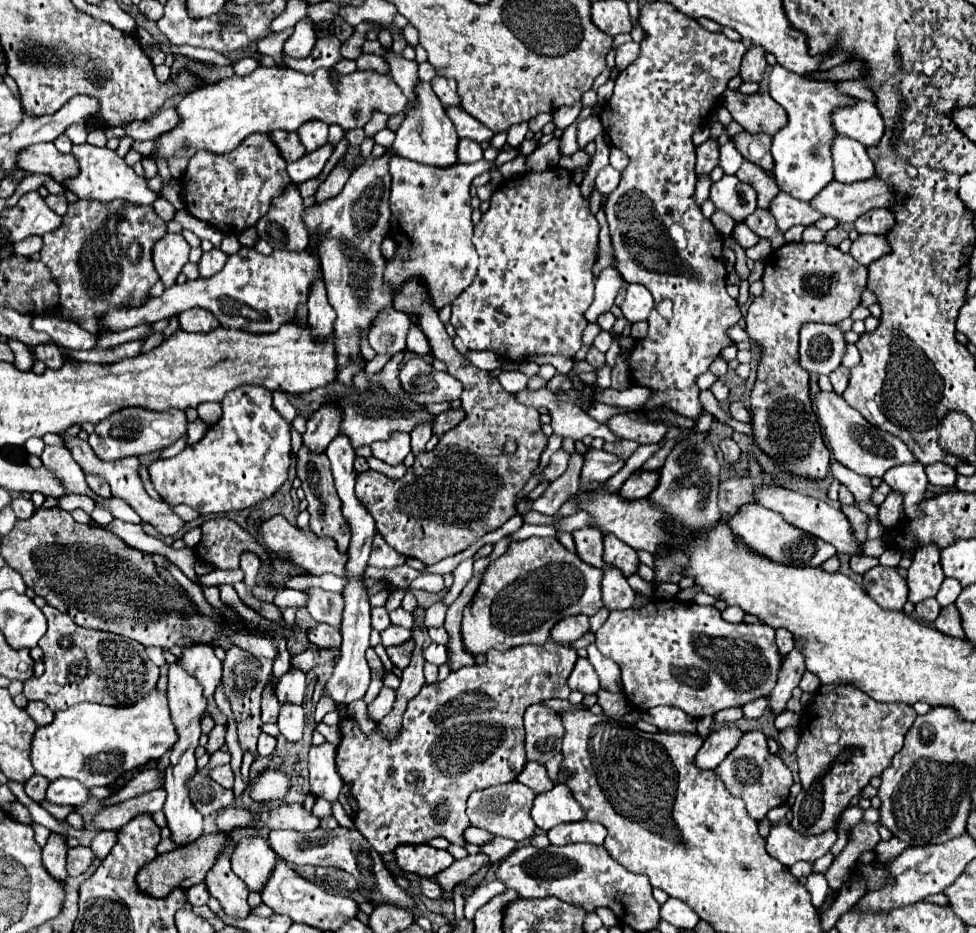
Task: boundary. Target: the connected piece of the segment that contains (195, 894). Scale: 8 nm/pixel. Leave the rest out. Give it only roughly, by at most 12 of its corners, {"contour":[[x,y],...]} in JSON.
{"contour":[[205,883],[187,889],[191,905],[205,905],[211,895]]}

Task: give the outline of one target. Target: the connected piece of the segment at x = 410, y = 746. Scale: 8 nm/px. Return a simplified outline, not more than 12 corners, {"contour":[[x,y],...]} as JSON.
{"contour":[[577,651],[487,653],[425,683],[393,739],[339,725],[377,853],[465,845],[465,801],[525,767],[523,713]]}

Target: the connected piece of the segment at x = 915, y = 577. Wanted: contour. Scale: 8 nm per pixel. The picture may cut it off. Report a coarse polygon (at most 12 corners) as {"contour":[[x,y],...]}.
{"contour":[[917,549],[907,575],[909,601],[935,597],[945,575],[939,549]]}

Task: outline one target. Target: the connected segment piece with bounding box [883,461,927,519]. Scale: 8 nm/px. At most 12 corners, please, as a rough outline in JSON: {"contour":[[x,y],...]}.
{"contour":[[897,465],[883,481],[905,495],[905,515],[917,517],[927,487],[923,465]]}

